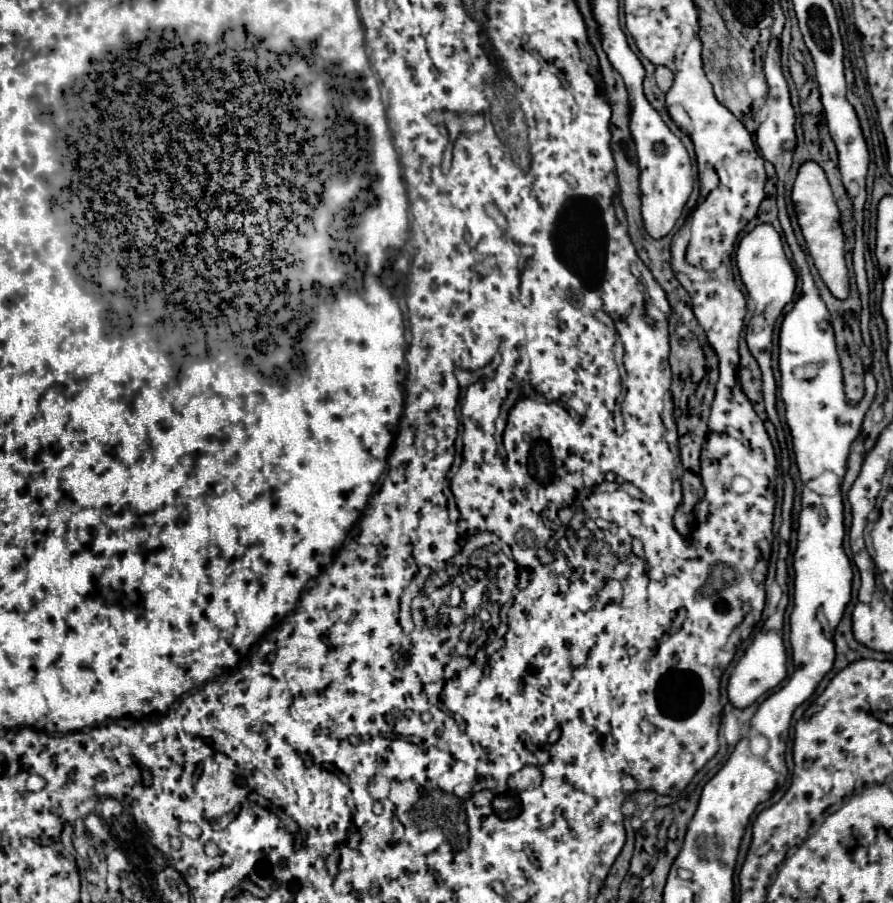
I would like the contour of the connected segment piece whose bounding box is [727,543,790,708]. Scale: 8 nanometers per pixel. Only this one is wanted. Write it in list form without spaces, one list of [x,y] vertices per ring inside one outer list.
[[[782,543],[779,546],[778,560],[776,562],[776,580],[783,589],[783,598],[781,598],[781,602],[779,602],[779,606],[777,606],[777,612],[767,618],[765,626],[763,626],[761,632],[753,638],[751,646],[747,648],[745,656],[737,662],[737,666],[735,666],[733,672],[731,672],[731,678],[729,678],[729,686],[727,686],[729,700],[731,700],[737,708],[747,708],[747,706],[751,706],[759,696],[763,696],[765,692],[769,692],[769,690],[773,690],[775,686],[779,686],[779,682],[787,676],[787,666],[785,666],[785,664],[787,664],[787,654],[785,654],[785,646],[783,646],[781,628],[783,628],[783,616],[785,616],[787,600],[789,602],[786,582],[787,562],[785,560],[789,552],[788,544]]]

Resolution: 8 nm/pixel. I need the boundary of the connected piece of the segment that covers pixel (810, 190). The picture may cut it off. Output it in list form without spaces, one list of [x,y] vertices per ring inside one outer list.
[[[805,162],[799,168],[791,200],[797,210],[797,220],[803,232],[803,238],[807,242],[807,250],[815,262],[815,268],[821,274],[821,280],[827,284],[831,294],[839,300],[845,300],[849,296],[849,272],[845,266],[845,250],[843,250],[843,230],[839,224],[839,208],[835,204],[831,186],[827,182],[827,176],[823,174],[823,168],[817,162]]]

